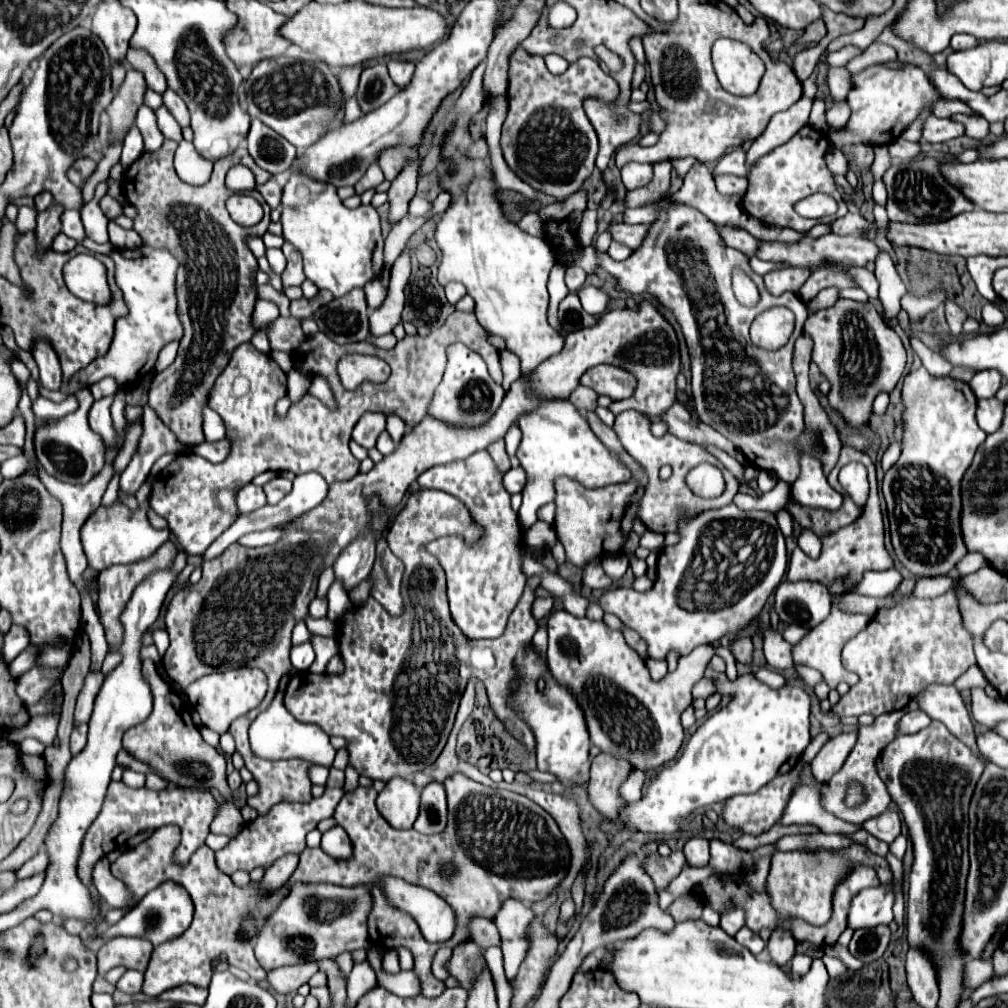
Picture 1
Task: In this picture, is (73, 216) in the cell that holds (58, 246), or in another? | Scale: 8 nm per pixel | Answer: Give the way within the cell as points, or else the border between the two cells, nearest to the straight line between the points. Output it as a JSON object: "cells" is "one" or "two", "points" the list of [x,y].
{"cells":"two","points":[[62,231],[67,236],[69,236],[69,238],[73,238],[73,240],[76,240],[78,243]]}

